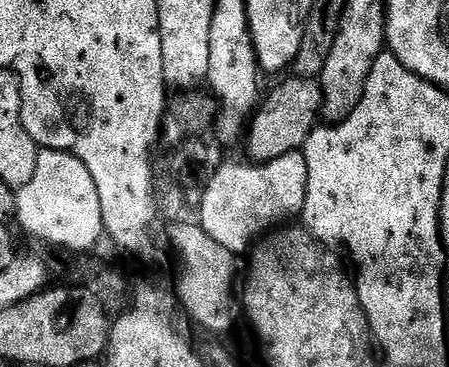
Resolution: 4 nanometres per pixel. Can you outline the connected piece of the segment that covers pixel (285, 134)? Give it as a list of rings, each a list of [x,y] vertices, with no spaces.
[[[290,76],[270,95],[261,99],[248,122],[248,133],[245,135],[246,150],[249,161],[257,164],[271,162],[285,154],[301,151],[308,136],[319,125],[322,112],[322,84],[313,78]]]

